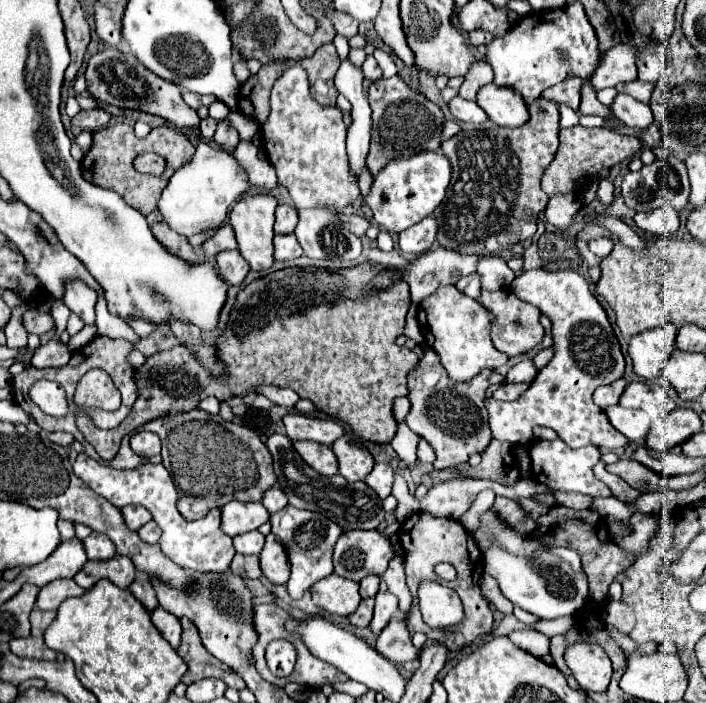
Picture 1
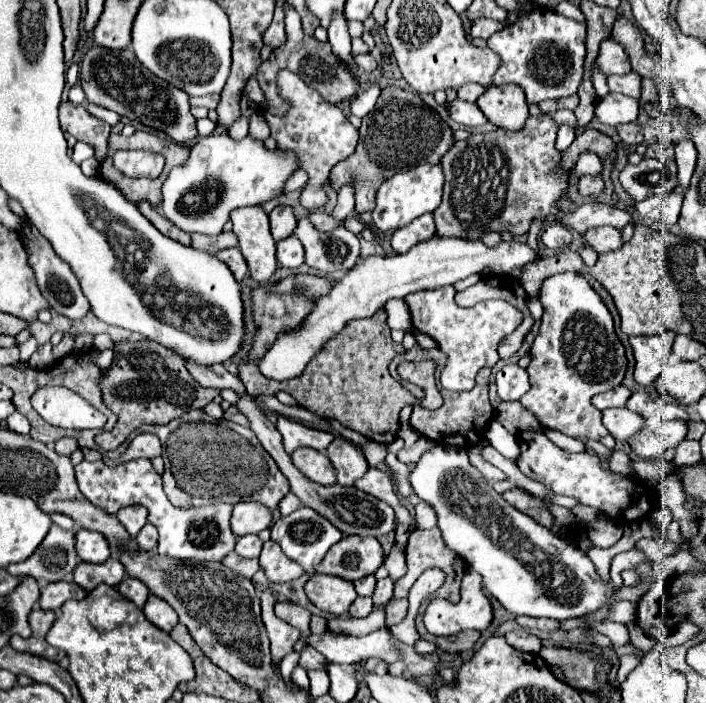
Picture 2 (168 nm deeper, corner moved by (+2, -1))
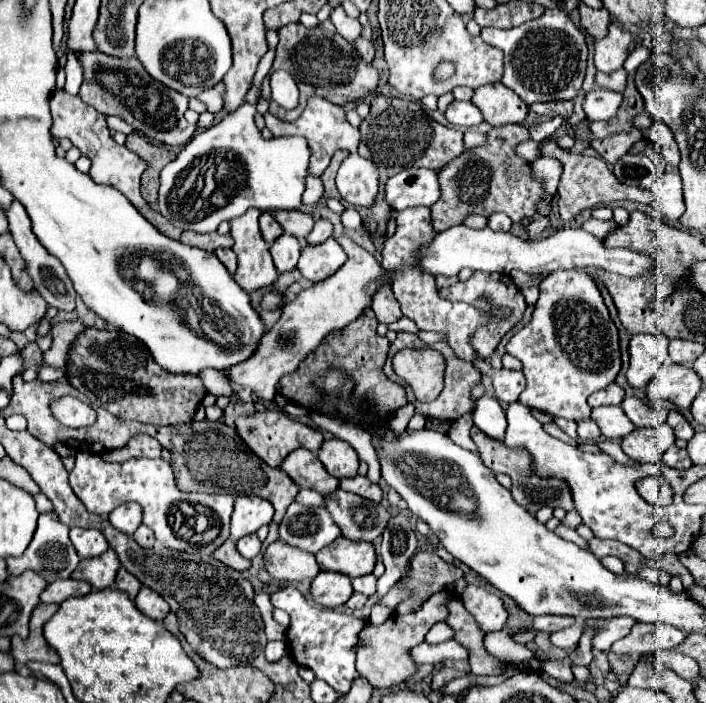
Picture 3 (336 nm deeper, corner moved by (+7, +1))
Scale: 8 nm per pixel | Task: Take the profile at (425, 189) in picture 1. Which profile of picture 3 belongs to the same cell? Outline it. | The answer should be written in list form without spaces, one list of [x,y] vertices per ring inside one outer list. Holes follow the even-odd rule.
[[[425,167],[405,169],[385,185],[385,201],[395,213],[409,207],[431,207],[439,195],[437,171]]]

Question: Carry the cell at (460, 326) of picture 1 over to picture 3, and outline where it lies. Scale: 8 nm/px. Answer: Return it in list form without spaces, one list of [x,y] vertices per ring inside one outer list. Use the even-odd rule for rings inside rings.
[[[409,207],[407,211],[397,213],[397,231],[393,237],[385,239],[383,245],[383,261],[381,265],[387,271],[397,273],[395,283],[393,283],[393,293],[395,299],[401,305],[401,311],[405,317],[409,317],[411,321],[415,321],[415,325],[423,331],[437,331],[443,333],[449,347],[455,351],[455,355],[463,361],[473,363],[475,359],[479,359],[477,351],[471,345],[471,337],[473,333],[483,327],[489,321],[507,321],[511,317],[511,309],[509,307],[499,307],[499,305],[491,305],[489,311],[481,311],[469,303],[453,303],[453,301],[445,301],[439,297],[439,289],[435,285],[435,277],[433,275],[423,275],[423,271],[419,269],[417,261],[415,261],[415,251],[421,245],[427,245],[433,239],[435,231],[431,227],[431,215],[427,207]]]

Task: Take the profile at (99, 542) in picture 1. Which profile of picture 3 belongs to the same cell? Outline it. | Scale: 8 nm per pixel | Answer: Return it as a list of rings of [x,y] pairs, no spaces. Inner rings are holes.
[[[71,529],[71,541],[83,559],[99,557],[109,549],[99,529]]]

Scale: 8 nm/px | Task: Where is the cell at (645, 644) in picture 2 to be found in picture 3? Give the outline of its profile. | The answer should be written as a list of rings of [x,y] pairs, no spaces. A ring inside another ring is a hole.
[[[615,617],[615,619],[595,619],[595,621],[587,621],[587,627],[599,625],[601,631],[595,635],[593,639],[593,647],[601,649],[601,651],[609,651],[611,643],[629,635],[631,627],[637,621],[631,621],[629,617]]]

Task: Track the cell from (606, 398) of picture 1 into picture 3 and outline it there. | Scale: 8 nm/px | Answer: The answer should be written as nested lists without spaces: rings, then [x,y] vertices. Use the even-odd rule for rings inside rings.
[[[611,383],[609,387],[589,395],[589,405],[591,407],[601,407],[601,405],[621,405],[625,397],[625,391],[617,385],[617,383]]]

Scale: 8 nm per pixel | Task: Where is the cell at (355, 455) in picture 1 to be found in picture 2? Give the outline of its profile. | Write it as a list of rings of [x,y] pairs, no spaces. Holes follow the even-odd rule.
[[[336,437],[328,445],[326,455],[336,469],[340,485],[354,485],[354,481],[368,471],[368,463],[364,459],[362,449],[344,437]]]

